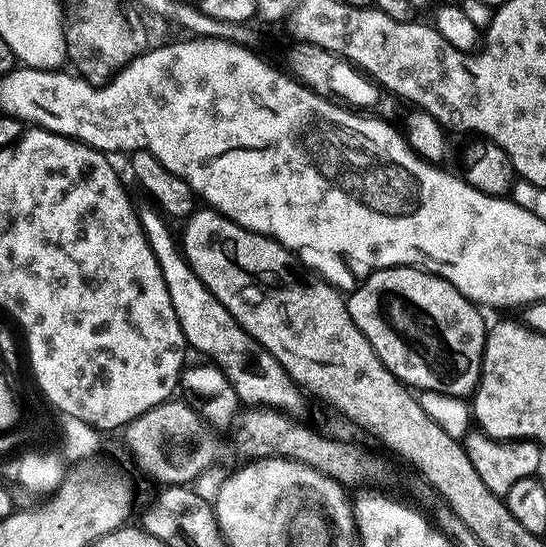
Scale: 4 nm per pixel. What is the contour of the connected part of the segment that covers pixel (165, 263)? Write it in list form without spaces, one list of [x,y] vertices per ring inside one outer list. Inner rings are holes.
[[[152,205],[149,206],[140,207],[141,227],[151,244],[151,252],[155,252],[155,260],[159,260],[159,272],[163,272],[167,293],[171,296],[171,305],[175,307],[175,316],[179,316],[179,328],[183,328],[186,343],[192,349],[194,346],[199,353],[206,354],[209,357],[206,359],[223,371],[231,388],[235,388],[238,400],[246,407],[278,410],[288,416],[299,415],[301,405],[307,401],[301,387],[291,380],[283,364],[279,364],[267,348],[263,348],[243,327],[237,325],[231,312],[215,300],[203,280],[195,276],[185,261],[178,239],[169,231],[170,223]]]

